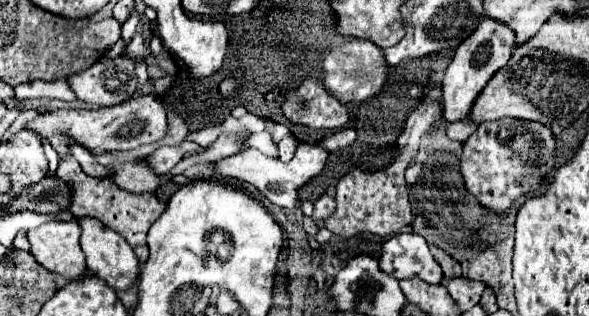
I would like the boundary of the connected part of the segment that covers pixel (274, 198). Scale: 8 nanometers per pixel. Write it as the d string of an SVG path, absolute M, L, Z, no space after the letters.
M300 143L298 151L296 151L296 155L292 157L290 163L282 163L278 159L270 159L268 155L260 153L258 149L246 149L244 153L226 157L220 163L216 163L214 171L220 177L236 177L236 179L248 181L262 195L266 195L274 205L286 207L286 209L294 209L294 207L298 207L298 189L304 187L312 177L316 177L324 169L326 159L328 159L328 151L322 145Z

